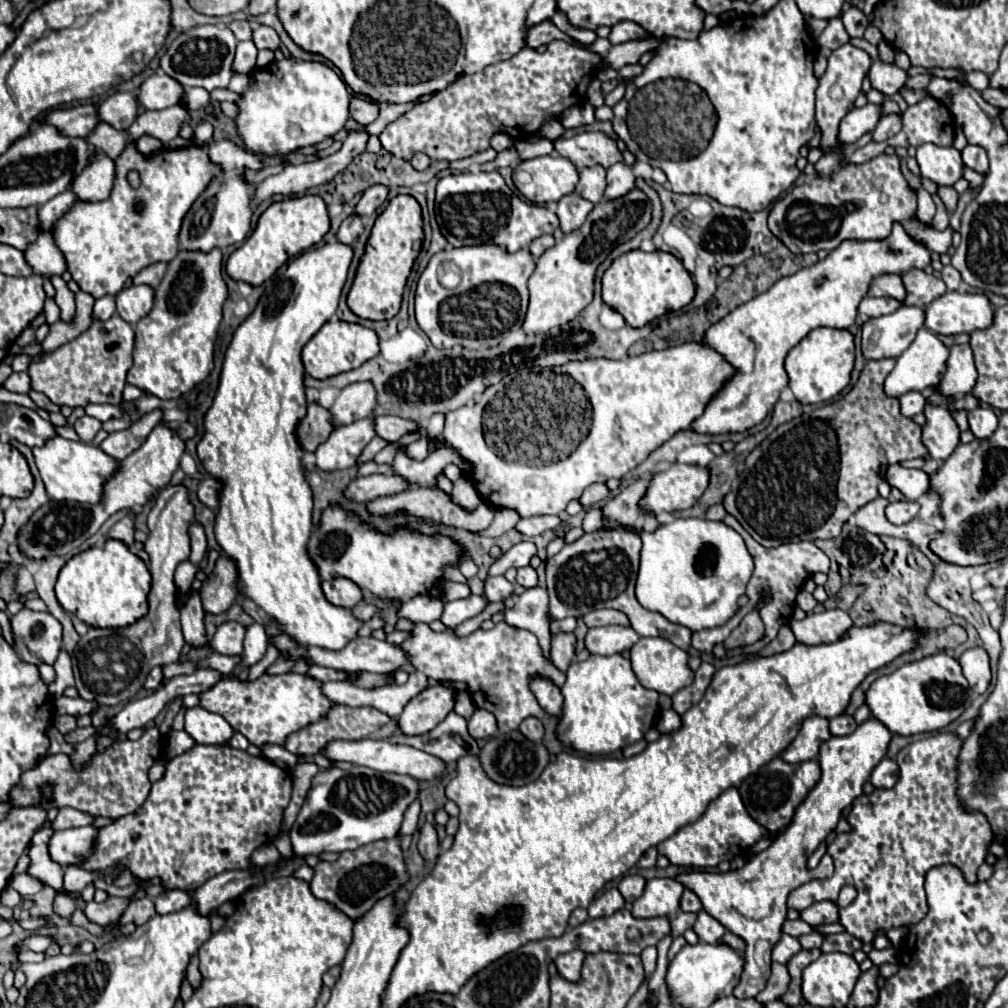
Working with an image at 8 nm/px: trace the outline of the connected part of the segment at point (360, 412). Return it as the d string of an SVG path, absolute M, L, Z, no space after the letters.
M356 382L346 386L330 406L336 428L368 418L376 406L376 392L370 382Z

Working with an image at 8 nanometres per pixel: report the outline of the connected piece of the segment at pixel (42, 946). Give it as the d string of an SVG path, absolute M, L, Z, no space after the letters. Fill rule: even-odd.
M30 936L26 938L16 950L22 952L22 950L32 950L32 952L46 952L48 946L52 944L54 940L48 938L48 936Z

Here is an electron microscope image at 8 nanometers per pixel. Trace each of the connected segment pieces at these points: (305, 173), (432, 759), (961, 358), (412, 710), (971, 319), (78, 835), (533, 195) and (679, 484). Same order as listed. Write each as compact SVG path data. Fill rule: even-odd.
M358 130L358 132L350 132L348 138L344 140L344 146L332 154L332 156L326 156L326 158L318 158L314 162L306 162L306 164L298 164L298 166L284 166L284 170L276 176L270 176L266 178L264 182L260 182L256 188L254 188L254 196L252 196L252 206L258 206L264 198L270 198L274 194L282 194L282 196L292 196L292 194L300 194L312 186L320 186L320 184L326 184L330 182L338 172L342 172L352 160L354 156L358 156L360 152L366 150L366 142L368 142L370 134L364 132L364 130Z
M330 740L322 750L322 756L326 756L330 762L350 762L354 766L368 766L380 772L396 772L396 774L408 774L416 780L432 780L444 770L444 762L438 760L436 756L428 756L426 752L420 752L412 746L402 746L402 744L390 744L384 740Z
M968 344L952 346L948 356L948 368L936 386L936 392L948 398L948 404L954 402L958 396L972 394L972 388L976 386L976 368L974 368L974 356Z
M436 684L428 686L424 692L414 696L402 716L398 718L400 730L408 736L430 732L434 726L438 726L456 704L456 690L452 686Z
M946 292L924 308L924 326L934 334L954 336L988 328L994 318L994 308L984 294Z
M82 826L82 828L54 832L48 844L52 860L56 860L62 866L80 864L94 852L96 832L98 832L96 826Z
M542 156L520 162L512 174L512 182L530 202L546 204L558 202L562 196L574 192L578 172L574 164L562 156Z
M672 464L664 472L654 474L640 508L646 514L658 516L660 512L686 510L702 496L708 486L708 470L690 464Z

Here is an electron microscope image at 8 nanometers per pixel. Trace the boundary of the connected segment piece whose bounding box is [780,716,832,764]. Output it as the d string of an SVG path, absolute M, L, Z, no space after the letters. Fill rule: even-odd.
M810 716L806 720L802 720L802 726L800 726L796 738L792 740L792 744L788 748L784 748L780 752L780 758L790 764L814 760L818 756L820 744L826 742L830 736L832 734L828 728L828 720L822 716Z

